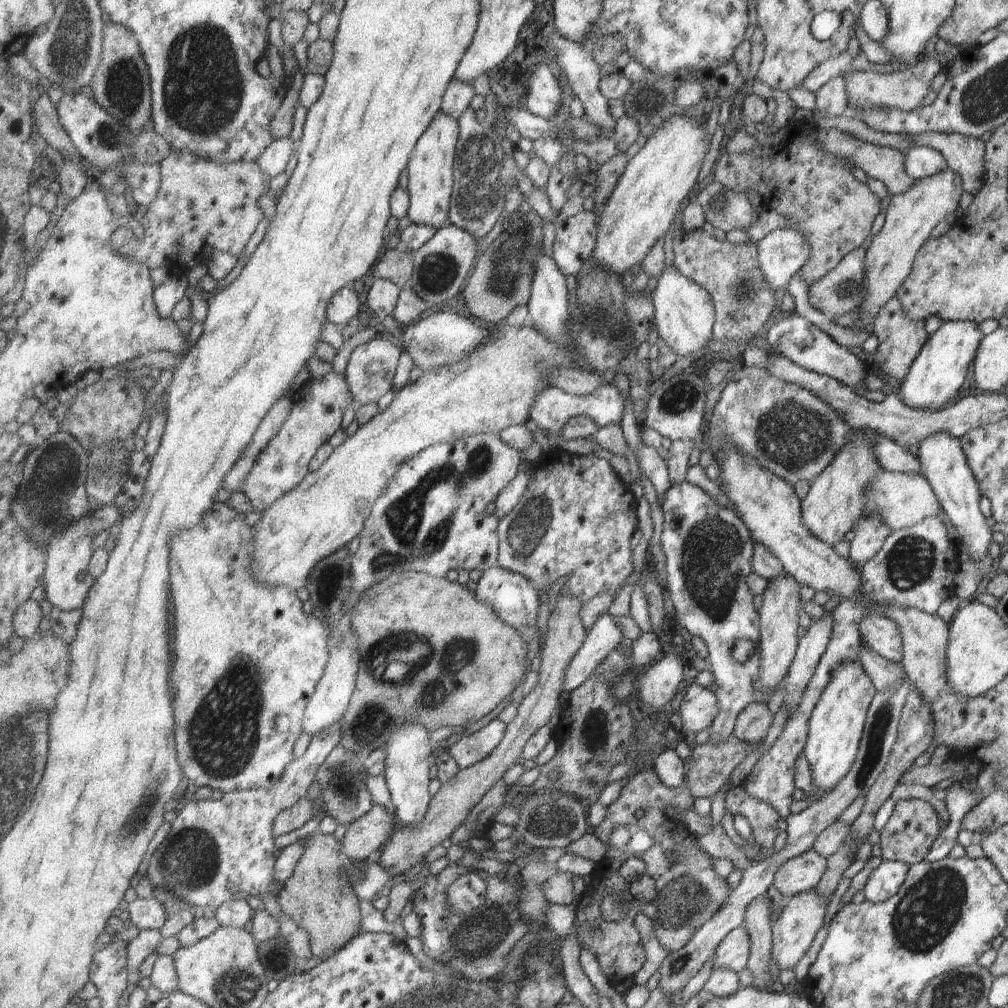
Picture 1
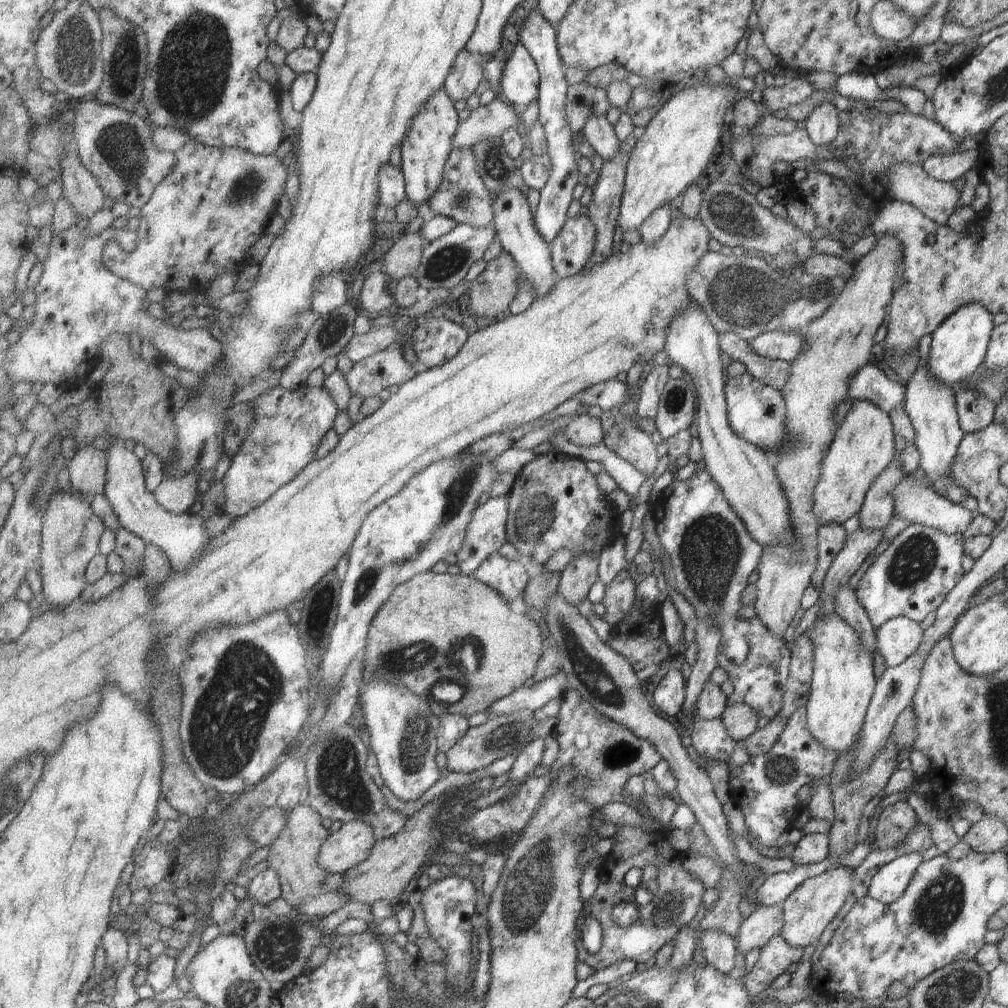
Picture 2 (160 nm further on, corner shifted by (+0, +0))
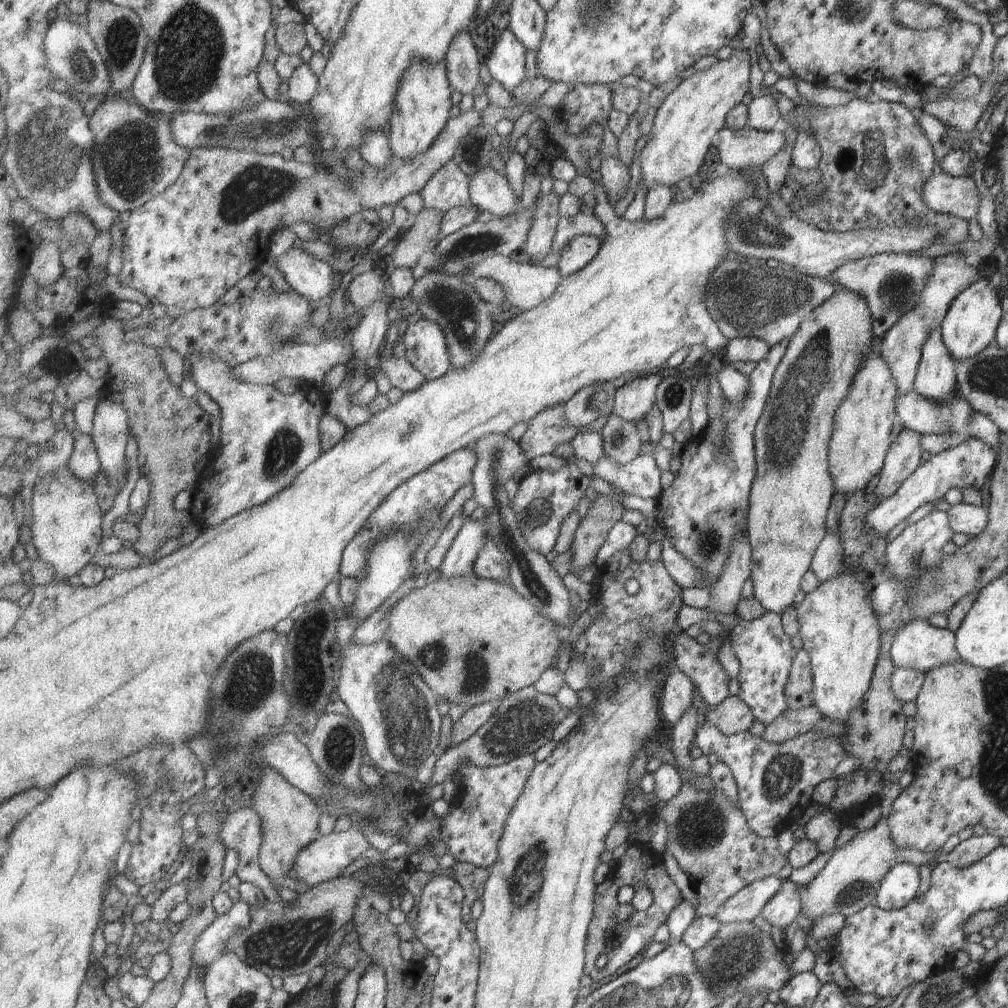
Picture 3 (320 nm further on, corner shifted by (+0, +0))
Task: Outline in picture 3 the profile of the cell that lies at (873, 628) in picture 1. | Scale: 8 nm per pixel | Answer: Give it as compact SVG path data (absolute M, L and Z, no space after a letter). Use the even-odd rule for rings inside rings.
M914 618L895 630L895 636L891 638L889 646L889 658L895 667L920 669L925 673L941 664L962 662L956 654L954 643L954 634L948 629L933 628L926 620Z

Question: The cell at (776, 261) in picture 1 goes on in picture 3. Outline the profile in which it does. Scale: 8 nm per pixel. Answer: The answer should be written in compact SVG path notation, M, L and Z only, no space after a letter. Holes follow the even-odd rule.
M879 253L855 261L843 262L828 277L838 287L851 290L859 296L863 296L869 314L871 314L872 336L880 338L913 306L919 302L921 290L931 276L933 270L933 259L923 258L914 253Z

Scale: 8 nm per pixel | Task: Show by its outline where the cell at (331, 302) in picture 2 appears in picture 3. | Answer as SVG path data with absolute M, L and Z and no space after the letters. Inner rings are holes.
M299 246L291 248L285 256L278 259L278 269L284 273L284 278L291 288L297 293L300 293L301 296L305 296L307 300L311 301L314 305L328 302L334 295L334 264L317 260L313 254L309 254L307 250L303 250L303 248L299 248Z

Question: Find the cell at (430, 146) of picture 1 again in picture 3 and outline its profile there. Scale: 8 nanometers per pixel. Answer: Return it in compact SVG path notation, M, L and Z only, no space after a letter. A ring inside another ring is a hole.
M419 62L411 66L411 72L403 76L403 88L399 88L399 100L395 100L394 115L390 122L390 144L394 156L403 160L411 160L415 156L423 156L434 147L435 140L446 130L451 120L451 94L453 94L447 64Z

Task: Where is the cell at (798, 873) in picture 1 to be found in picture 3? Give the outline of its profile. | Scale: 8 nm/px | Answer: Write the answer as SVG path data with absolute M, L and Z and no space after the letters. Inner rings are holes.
M774 875L749 884L749 887L743 888L737 896L733 896L725 903L716 916L717 920L723 924L753 921L755 916L762 915L763 906L773 898L773 894L779 890L782 881Z

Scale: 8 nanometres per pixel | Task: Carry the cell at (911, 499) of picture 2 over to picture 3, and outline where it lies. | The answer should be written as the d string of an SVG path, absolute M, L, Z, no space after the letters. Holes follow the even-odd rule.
M953 504L945 511L945 516L951 532L965 534L965 536L977 536L987 524L987 513L981 506Z

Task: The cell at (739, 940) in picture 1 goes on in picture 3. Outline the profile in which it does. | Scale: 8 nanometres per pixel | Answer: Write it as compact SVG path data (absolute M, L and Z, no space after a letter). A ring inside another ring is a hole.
M789 879L782 881L779 890L773 894L765 906L762 917L772 927L779 930L798 921L799 900L797 900L797 885Z

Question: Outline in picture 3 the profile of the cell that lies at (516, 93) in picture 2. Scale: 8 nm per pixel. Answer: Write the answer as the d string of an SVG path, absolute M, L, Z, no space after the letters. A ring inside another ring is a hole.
M509 29L500 32L486 62L494 81L513 92L527 80L526 46Z

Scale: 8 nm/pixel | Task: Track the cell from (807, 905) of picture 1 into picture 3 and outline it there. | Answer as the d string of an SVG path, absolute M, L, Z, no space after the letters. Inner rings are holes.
M883 818L871 829L857 832L847 844L837 848L821 871L803 886L797 885L797 900L799 900L799 915L804 922L809 920L814 924L823 915L839 914L843 917L858 912L867 904L874 904L875 890L883 879L883 874L889 872L899 862L909 862L914 866L921 866L936 862L943 854L942 848L938 852L923 854L911 848L897 848L891 844L889 828Z

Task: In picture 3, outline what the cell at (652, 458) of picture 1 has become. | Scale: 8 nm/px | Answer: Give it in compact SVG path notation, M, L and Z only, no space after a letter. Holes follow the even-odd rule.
M618 415L608 418L601 430L606 456L621 465L627 465L639 458L643 441L639 438L637 427L635 423L628 422Z

